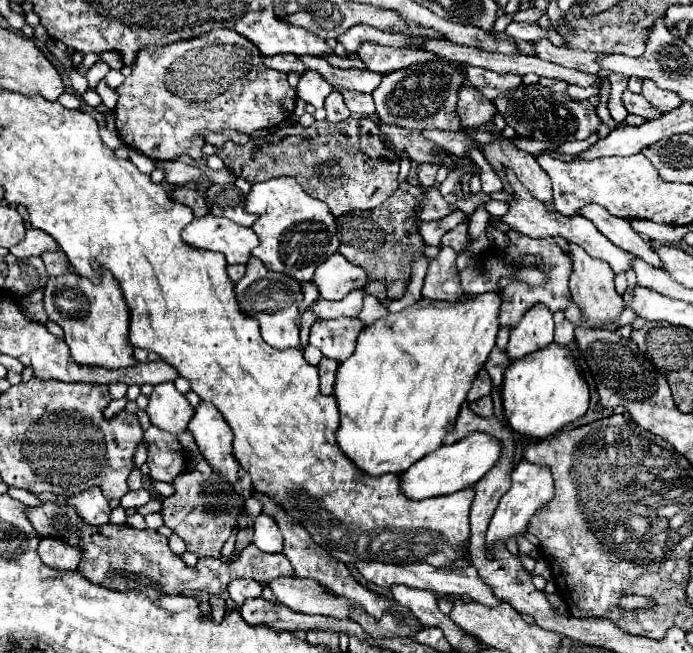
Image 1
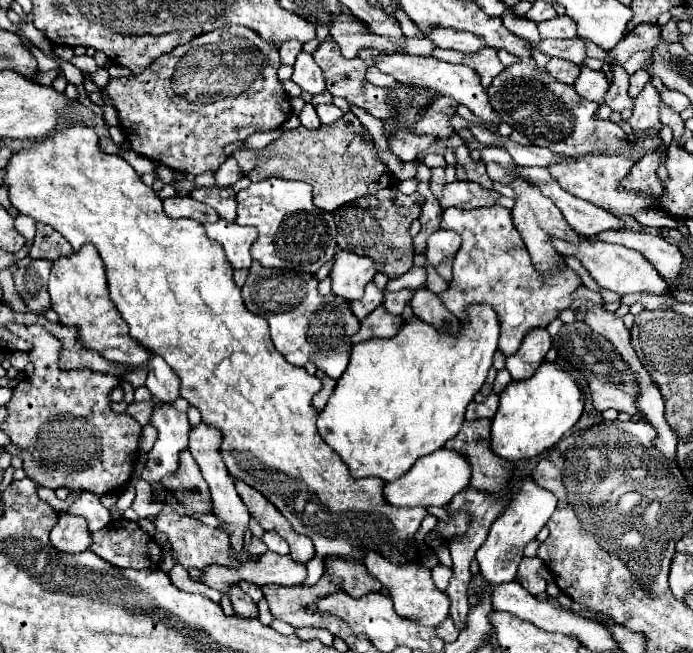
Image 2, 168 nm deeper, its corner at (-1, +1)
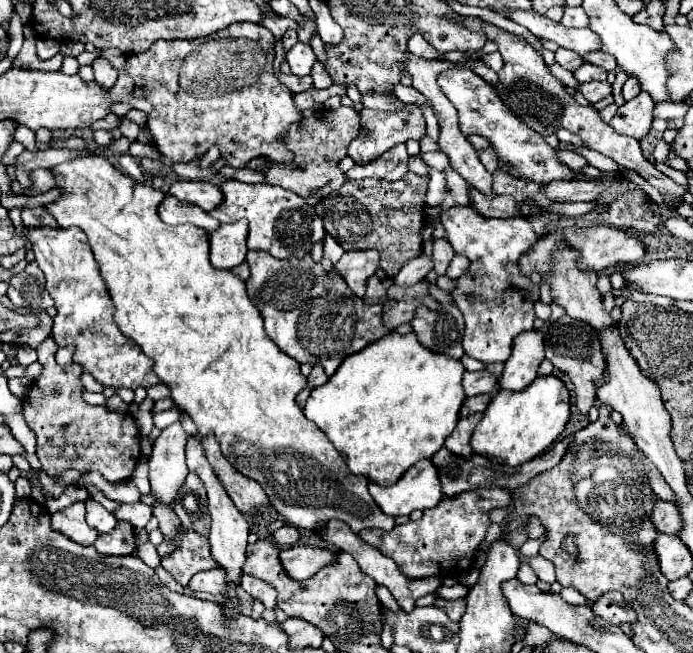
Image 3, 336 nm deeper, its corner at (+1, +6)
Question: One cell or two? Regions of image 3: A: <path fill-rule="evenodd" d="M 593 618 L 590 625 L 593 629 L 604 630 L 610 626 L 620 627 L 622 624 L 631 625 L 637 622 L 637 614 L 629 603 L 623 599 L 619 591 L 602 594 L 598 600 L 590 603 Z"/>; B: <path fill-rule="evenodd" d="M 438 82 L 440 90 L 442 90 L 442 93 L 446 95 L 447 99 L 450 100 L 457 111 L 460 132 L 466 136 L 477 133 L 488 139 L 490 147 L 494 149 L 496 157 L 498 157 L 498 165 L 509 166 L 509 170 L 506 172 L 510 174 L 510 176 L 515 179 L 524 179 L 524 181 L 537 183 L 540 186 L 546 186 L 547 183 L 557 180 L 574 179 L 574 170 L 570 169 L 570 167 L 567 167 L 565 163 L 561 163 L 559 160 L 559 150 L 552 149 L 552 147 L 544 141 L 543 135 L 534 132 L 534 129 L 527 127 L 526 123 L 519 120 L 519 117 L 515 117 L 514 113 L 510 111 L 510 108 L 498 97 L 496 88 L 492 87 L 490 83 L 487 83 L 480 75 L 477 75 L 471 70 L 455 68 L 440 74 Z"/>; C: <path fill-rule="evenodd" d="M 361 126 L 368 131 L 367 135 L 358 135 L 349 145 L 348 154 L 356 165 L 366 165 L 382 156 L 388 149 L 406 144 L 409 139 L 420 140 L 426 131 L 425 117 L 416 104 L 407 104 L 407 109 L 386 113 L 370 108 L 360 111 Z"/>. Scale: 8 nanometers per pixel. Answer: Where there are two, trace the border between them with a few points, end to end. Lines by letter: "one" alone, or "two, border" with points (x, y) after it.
A: one
B: one
C: one

